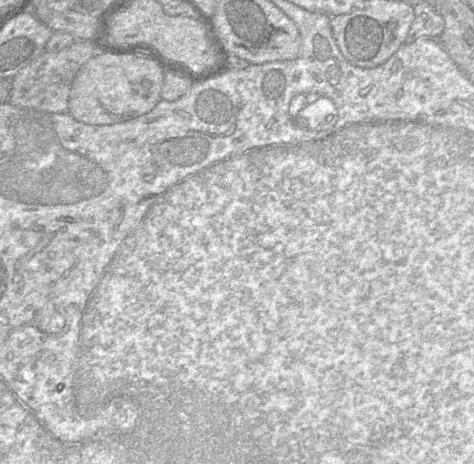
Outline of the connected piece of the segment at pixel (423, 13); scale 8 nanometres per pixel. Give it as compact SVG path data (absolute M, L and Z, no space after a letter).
M431 2L419 3L414 6L414 20L406 37L406 44L420 37L439 38L444 30L444 19Z

